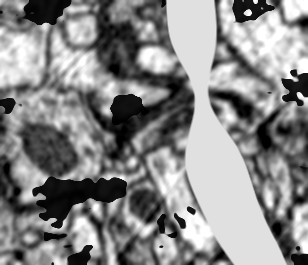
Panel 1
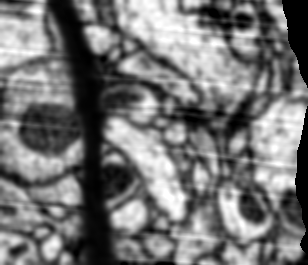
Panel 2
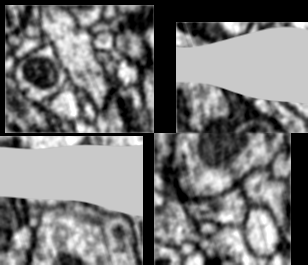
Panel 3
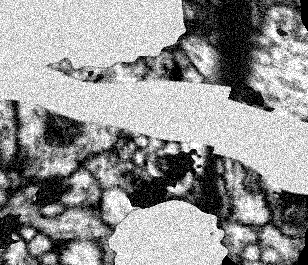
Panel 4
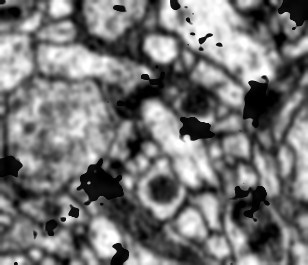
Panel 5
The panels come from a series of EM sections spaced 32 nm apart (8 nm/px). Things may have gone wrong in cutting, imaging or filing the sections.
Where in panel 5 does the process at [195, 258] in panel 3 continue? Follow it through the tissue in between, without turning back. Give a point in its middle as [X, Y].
[51, 264]

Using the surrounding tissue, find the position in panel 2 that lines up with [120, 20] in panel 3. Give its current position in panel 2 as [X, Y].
[188, 112]

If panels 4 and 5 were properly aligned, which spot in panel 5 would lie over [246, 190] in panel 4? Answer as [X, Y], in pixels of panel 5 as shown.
[289, 204]

